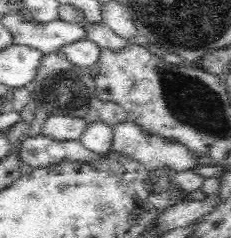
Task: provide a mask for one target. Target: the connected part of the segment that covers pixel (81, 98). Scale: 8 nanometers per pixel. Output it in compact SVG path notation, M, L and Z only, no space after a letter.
M63 53L44 54L34 82L36 90L33 96L35 100L43 104L49 115L85 118L92 112L89 109L89 100L99 96L89 70L69 62Z

